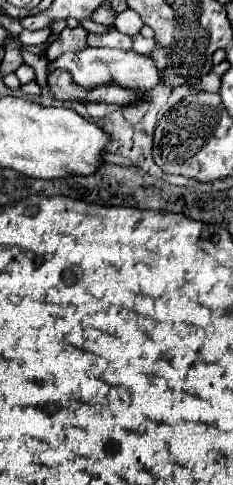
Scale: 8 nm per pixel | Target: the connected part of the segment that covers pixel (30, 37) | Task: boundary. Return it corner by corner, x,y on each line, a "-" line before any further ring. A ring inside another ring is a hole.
24,29
19,35
19,40
24,46
39,45
47,40
51,32
52,31
50,29
43,29
38,31
29,31

